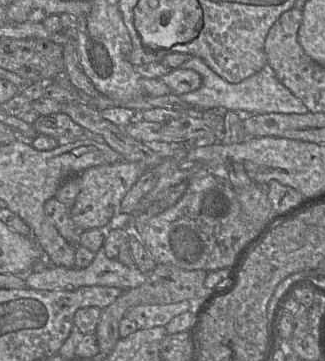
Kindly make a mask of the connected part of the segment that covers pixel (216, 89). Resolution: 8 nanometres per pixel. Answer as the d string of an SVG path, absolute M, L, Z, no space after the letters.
M192 57L180 68L194 70L202 78L202 84L197 90L179 95L183 101L196 110L224 108L240 114L305 114L309 112L305 104L277 79L274 71L267 64L259 72L240 83L226 81L198 57Z

